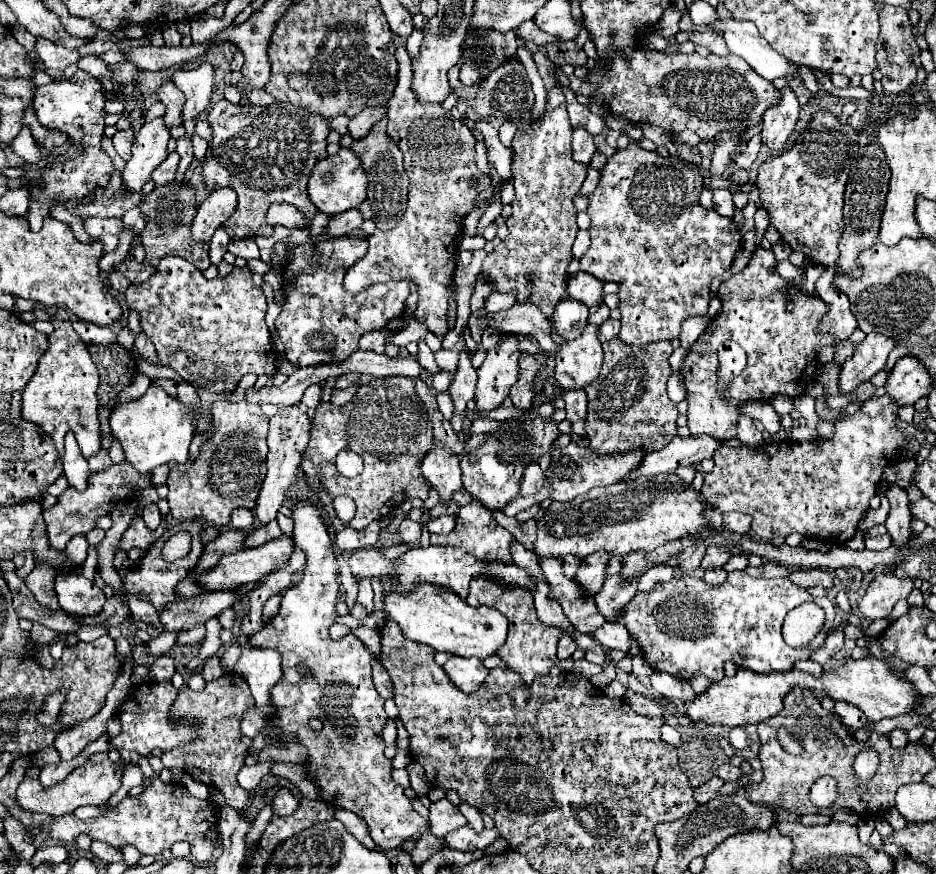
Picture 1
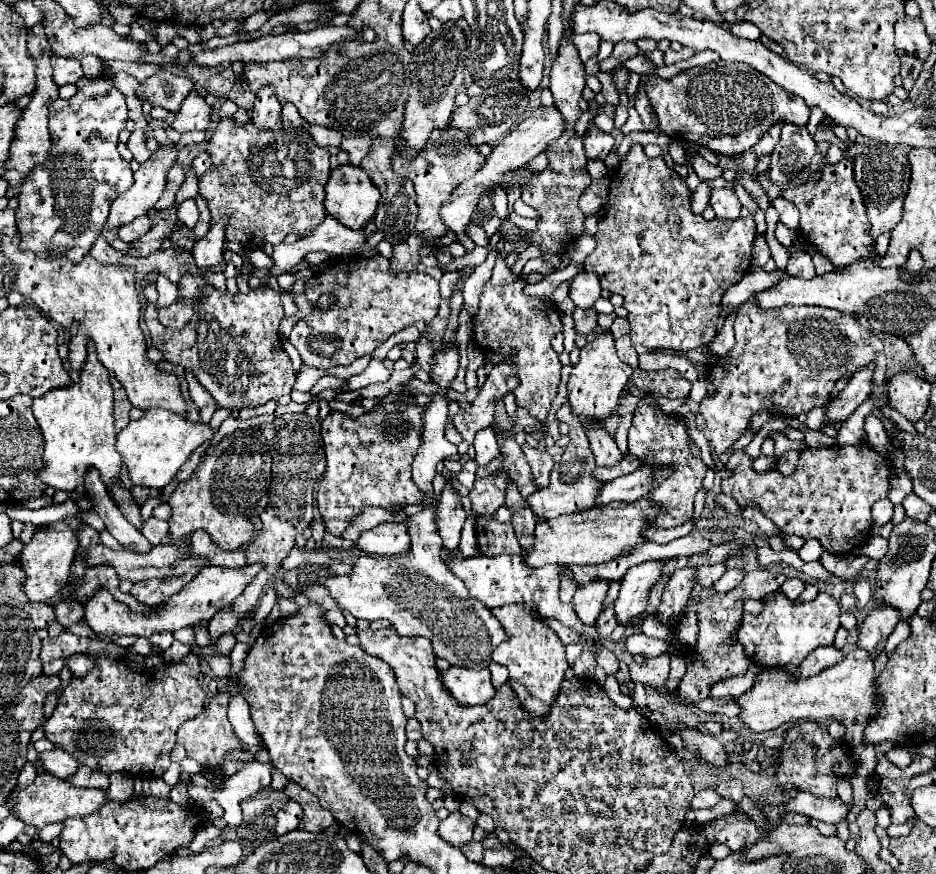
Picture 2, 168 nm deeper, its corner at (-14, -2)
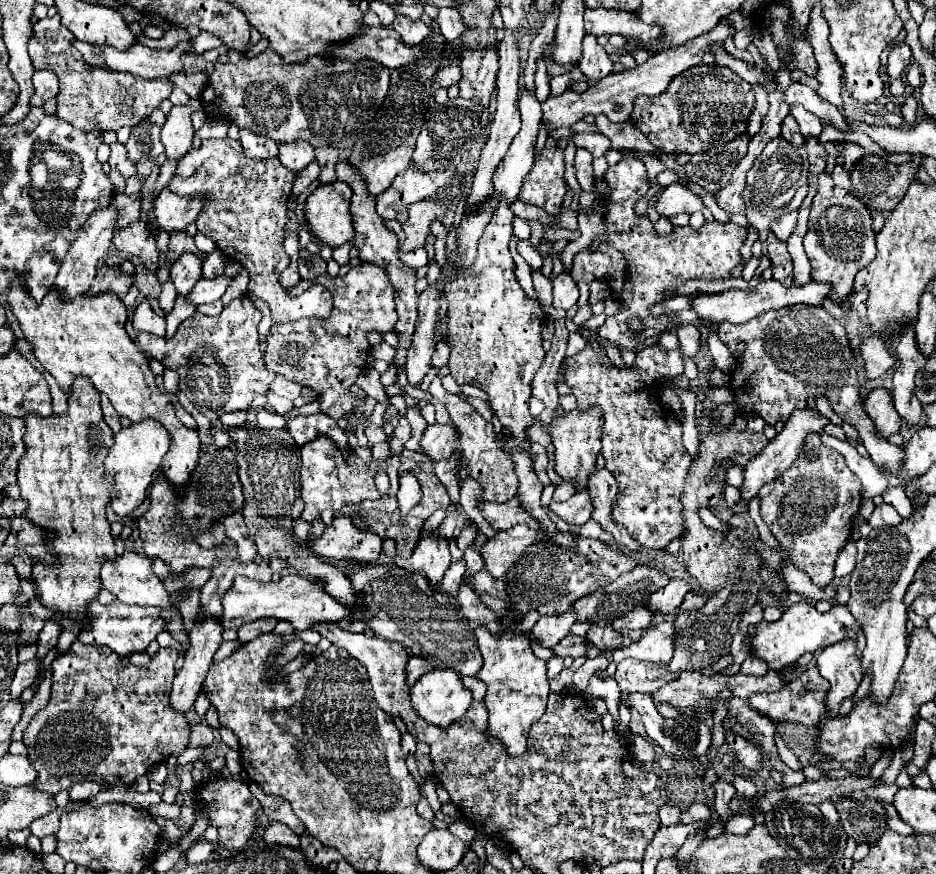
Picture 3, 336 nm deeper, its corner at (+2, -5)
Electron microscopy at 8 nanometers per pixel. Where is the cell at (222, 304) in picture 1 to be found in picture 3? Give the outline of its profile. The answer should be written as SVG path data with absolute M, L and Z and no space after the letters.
M242 295L224 307L218 317L194 313L178 327L178 333L170 341L142 331L138 333L138 347L164 367L186 373L188 377L180 377L180 389L202 415L216 421L224 413L248 409L252 399L264 395L276 377L266 369L262 359L256 331L260 319L262 315L254 309L250 297Z

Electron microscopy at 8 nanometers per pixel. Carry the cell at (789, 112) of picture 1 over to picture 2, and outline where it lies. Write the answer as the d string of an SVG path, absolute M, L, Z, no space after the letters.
M782 126L780 142L772 152L770 178L786 186L798 172L802 172L816 152L816 142L806 126Z

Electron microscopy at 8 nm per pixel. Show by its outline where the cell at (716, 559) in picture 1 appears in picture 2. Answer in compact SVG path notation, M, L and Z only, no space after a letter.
M726 564L700 566L700 568L696 570L696 580L698 580L700 586L712 586L724 572L726 572Z

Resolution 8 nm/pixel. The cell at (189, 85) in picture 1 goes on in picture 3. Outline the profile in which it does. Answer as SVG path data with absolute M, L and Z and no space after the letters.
M190 99L188 105L178 105L172 107L172 111L168 113L168 119L162 127L162 143L164 143L164 153L166 159L182 159L190 149L192 149L192 137L194 137L194 129L192 129L192 121L190 115L194 111L200 109L200 101Z

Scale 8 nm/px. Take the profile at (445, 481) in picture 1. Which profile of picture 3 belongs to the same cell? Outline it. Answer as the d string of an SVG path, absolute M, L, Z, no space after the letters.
M424 535L418 541L418 547L414 549L412 557L408 559L396 555L395 541L387 539L382 543L383 552L394 561L394 564L412 573L424 573L428 583L432 587L438 587L448 565L452 563L450 551L448 551L448 541L436 539L430 535Z

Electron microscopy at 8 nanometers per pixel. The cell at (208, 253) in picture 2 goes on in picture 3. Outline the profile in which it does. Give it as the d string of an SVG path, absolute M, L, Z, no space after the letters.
M192 253L182 255L170 267L170 279L180 295L188 295L196 285L196 281L200 279L200 275L202 275L202 261Z

